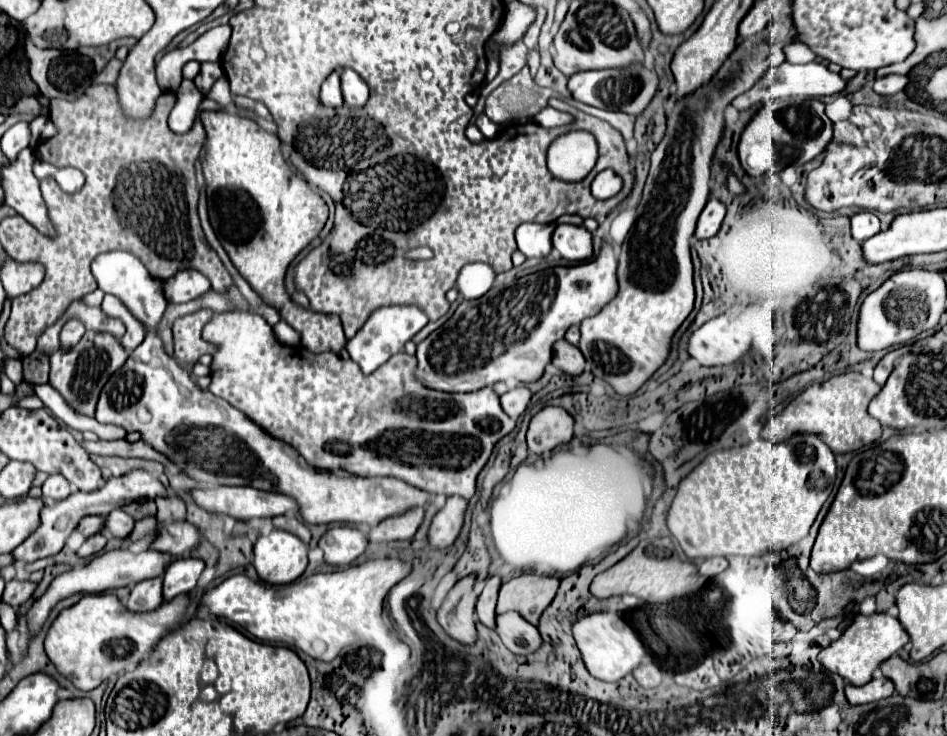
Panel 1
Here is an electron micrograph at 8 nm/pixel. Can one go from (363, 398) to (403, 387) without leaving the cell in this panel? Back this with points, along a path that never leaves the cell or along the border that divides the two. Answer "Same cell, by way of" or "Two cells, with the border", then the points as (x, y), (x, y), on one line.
Same cell, by way of (383, 400)

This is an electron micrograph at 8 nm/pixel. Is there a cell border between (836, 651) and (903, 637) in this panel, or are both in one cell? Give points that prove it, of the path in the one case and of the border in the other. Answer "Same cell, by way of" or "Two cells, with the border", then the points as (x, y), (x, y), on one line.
Same cell, by way of (878, 644), (891, 639)

